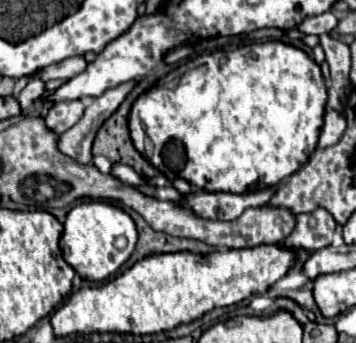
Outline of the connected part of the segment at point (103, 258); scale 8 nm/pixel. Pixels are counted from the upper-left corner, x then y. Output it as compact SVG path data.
M88 201L76 205L64 223L64 235L60 239L60 249L64 261L86 281L106 281L112 277L132 255L138 233L132 217L122 209L104 203Z

